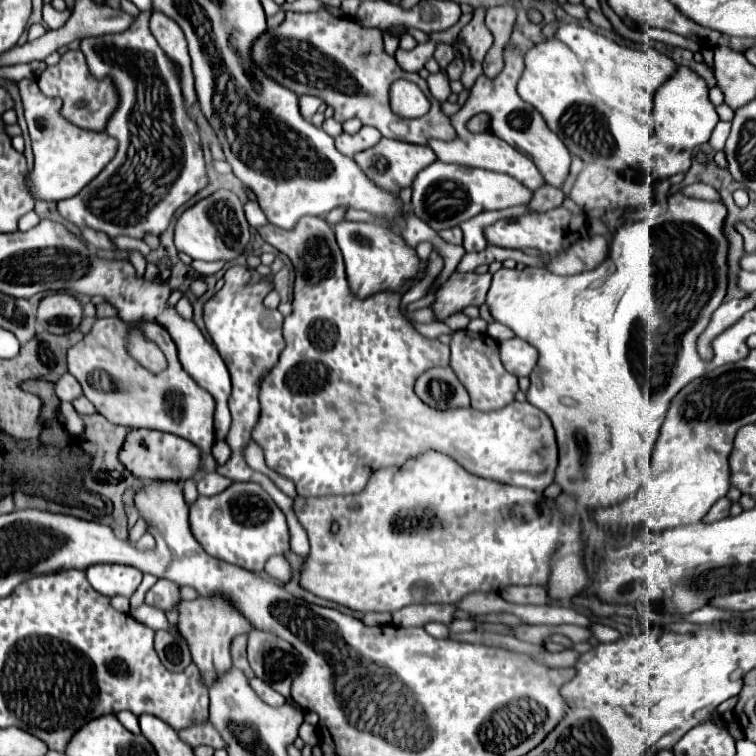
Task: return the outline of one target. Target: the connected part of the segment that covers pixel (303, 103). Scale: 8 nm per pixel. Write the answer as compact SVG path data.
M302 95L302 97L300 97L300 111L302 111L302 115L304 115L306 119L310 119L322 103L324 103L324 101L322 101L320 97L314 97L314 95Z

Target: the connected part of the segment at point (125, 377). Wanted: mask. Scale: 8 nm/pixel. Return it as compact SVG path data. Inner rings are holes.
M118 317L98 319L92 331L68 351L68 371L80 379L84 395L96 405L98 413L114 425L126 425L132 429L158 429L192 441L202 453L210 453L214 437L214 397L198 387L198 383L182 369L178 361L178 349L168 331L158 323L144 323L142 333L156 343L168 359L168 367L160 373L152 373L142 367L126 351L126 327Z

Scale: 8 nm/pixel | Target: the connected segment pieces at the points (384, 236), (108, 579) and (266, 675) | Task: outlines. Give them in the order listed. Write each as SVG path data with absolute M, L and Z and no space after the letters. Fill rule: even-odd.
M340 221L334 225L334 235L346 263L346 277L348 277L350 289L360 299L386 289L402 291L404 281L412 279L422 269L422 263L416 257L416 251L410 249L398 233L388 231L386 227L380 227L372 221L370 223Z
M92 565L86 569L86 579L102 595L130 597L138 589L142 573L130 565Z
M252 629L248 635L248 661L258 679L290 697L292 681L304 669L304 657L284 639Z

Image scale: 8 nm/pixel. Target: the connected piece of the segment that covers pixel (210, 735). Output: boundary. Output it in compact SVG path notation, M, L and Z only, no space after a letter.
M210 719L204 721L204 723L196 723L196 725L190 725L190 727L182 729L180 737L192 747L198 747L198 745L210 745L214 749L222 749L224 747L224 739L216 731L216 727L212 727Z

